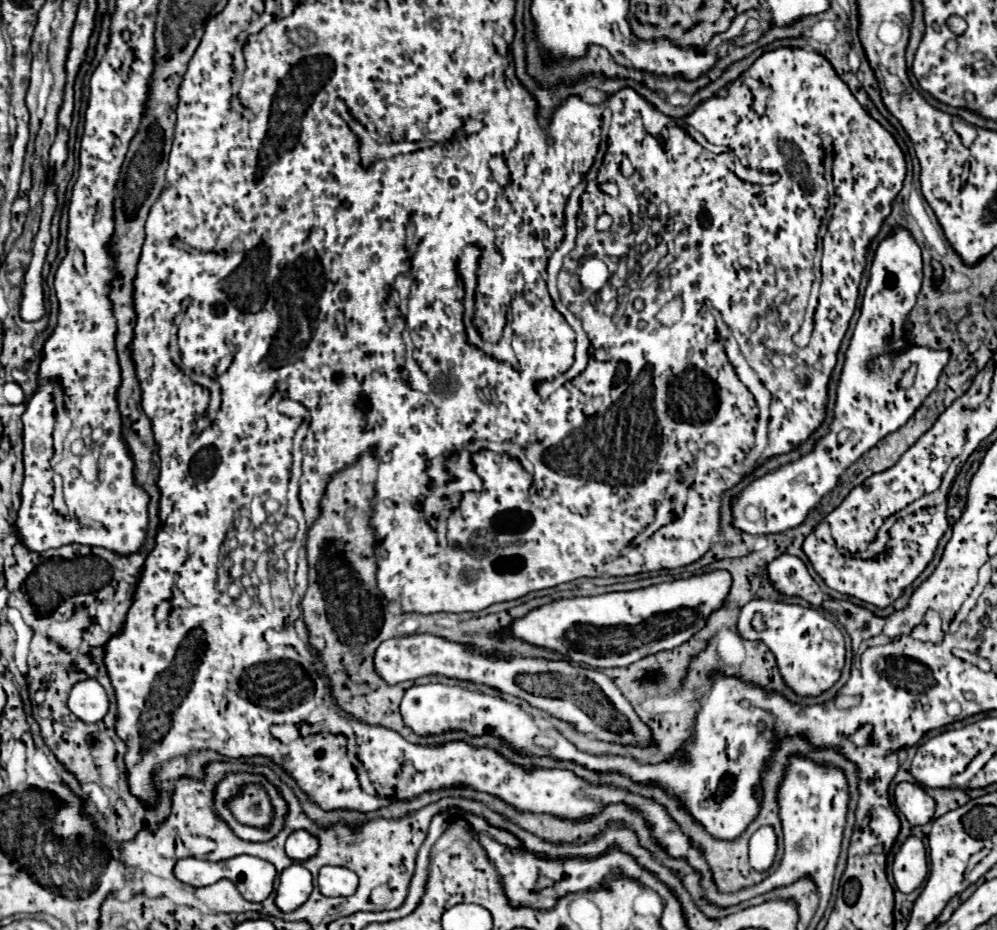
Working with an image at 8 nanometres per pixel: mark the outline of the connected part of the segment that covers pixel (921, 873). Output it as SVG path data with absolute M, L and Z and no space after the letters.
M910 836L900 847L892 865L895 884L902 893L910 893L922 885L928 875L926 849L916 836Z

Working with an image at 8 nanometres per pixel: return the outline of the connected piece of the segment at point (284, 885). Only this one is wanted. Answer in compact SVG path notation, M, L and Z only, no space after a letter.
M292 863L288 867L288 875L292 877L280 877L276 905L282 911L294 911L300 907L312 893L312 875L302 863Z

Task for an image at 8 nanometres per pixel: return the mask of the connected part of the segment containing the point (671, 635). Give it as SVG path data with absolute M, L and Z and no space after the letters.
M708 571L702 575L692 575L688 579L676 579L670 583L658 583L634 591L614 591L596 597L572 597L572 599L556 599L548 605L536 607L526 615L514 619L506 633L546 651L554 651L568 661L580 661L590 667L620 667L634 663L646 655L654 655L664 649L674 649L688 641L694 633L698 633L710 613L720 607L722 599L728 597L732 585L732 577L728 571Z

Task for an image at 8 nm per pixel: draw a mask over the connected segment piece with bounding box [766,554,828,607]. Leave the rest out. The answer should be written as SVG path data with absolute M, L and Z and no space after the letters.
M783 554L776 557L766 565L766 573L772 587L782 595L802 597L810 605L818 607L822 605L824 599L828 599L818 587L818 583L810 577L806 565L796 556Z

